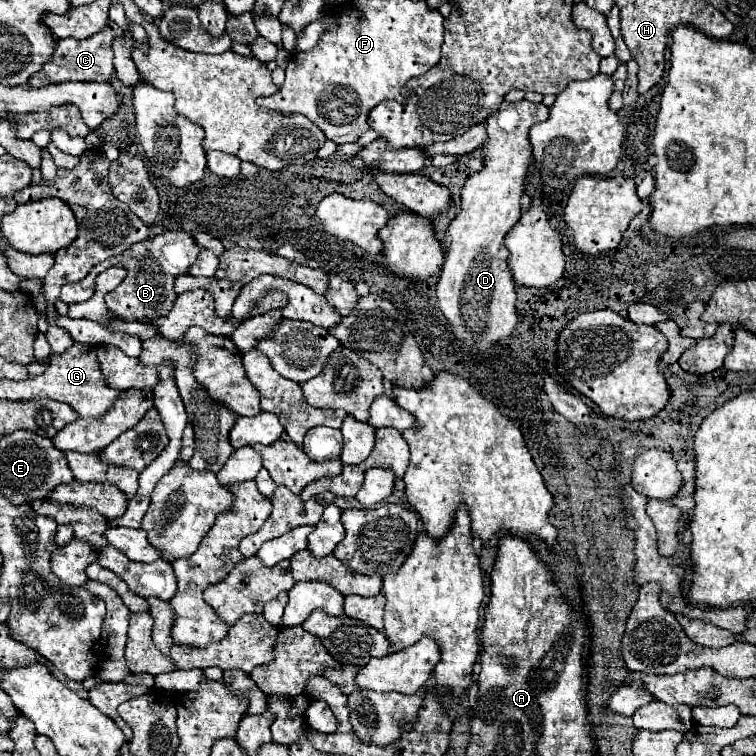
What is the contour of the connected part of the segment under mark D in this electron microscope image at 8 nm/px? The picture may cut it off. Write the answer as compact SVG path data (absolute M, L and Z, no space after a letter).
M527 100L521 102L503 102L497 112L493 112L487 122L487 140L483 142L483 170L471 174L461 188L461 212L453 218L447 230L445 242L445 264L441 266L441 276L437 282L437 302L441 312L447 316L449 324L455 330L459 340L465 340L467 346L475 350L489 348L501 336L513 332L517 324L517 308L515 308L515 282L507 268L509 250L505 248L505 234L517 224L521 218L521 196L525 192L525 176L531 164L531 144L529 144L529 128L537 122L549 118L549 108L543 104L531 104Z

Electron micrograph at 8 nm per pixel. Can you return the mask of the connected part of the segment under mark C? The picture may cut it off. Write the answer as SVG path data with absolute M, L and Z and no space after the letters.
M109 22L109 26L103 28L103 32L97 32L95 36L89 36L85 40L75 40L75 38L59 40L53 60L47 62L39 72L35 72L35 76L27 80L27 86L41 88L61 82L109 82L113 76L111 42L115 36L123 36L123 30L115 22Z

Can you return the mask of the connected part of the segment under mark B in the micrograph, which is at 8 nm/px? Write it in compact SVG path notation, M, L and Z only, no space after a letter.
M167 230L167 232L159 234L159 236L153 236L149 240L143 240L143 242L137 242L137 244L129 246L119 256L113 256L113 258L97 264L83 280L79 280L75 284L65 284L61 288L61 300L67 302L67 304L89 300L93 296L93 292L95 292L93 284L95 284L97 274L107 270L109 266L119 264L119 266L127 268L127 278L115 290L105 294L107 308L111 312L119 312L119 318L123 318L127 322L155 320L159 316L165 316L171 310L171 304L177 298L177 294L173 290L175 276L179 276L183 272L189 272L191 264L197 260L197 254L199 254L199 246L195 244L195 238L191 234L179 232L179 230L173 230L173 232Z

